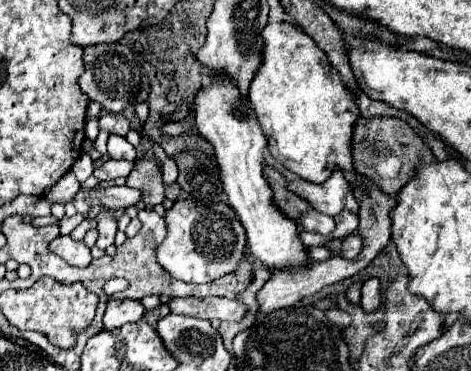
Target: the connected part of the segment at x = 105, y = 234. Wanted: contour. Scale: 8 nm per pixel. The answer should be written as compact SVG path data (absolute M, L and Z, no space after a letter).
M100 214L98 216L98 240L96 240L96 246L106 250L110 244L114 244L114 234L116 234L116 222L112 216L104 216Z

